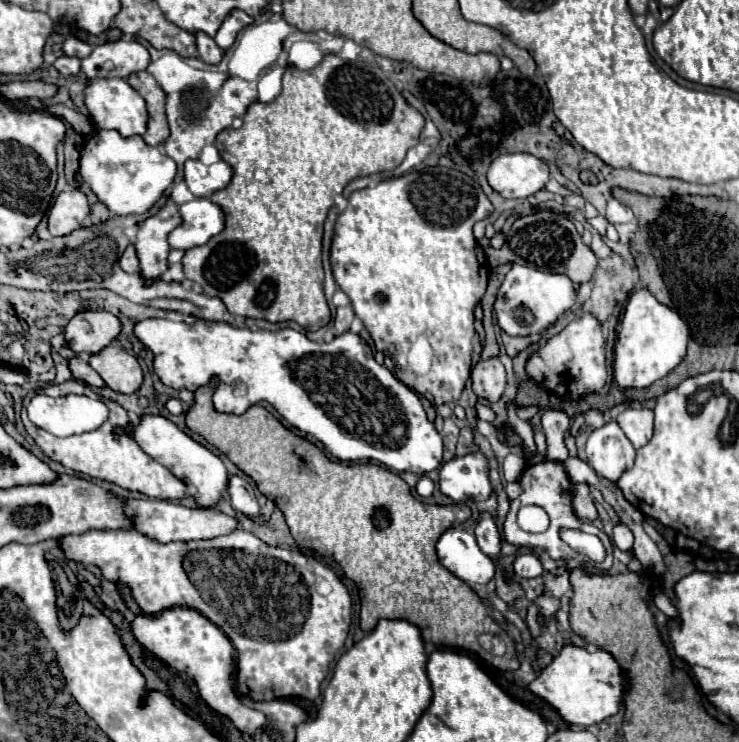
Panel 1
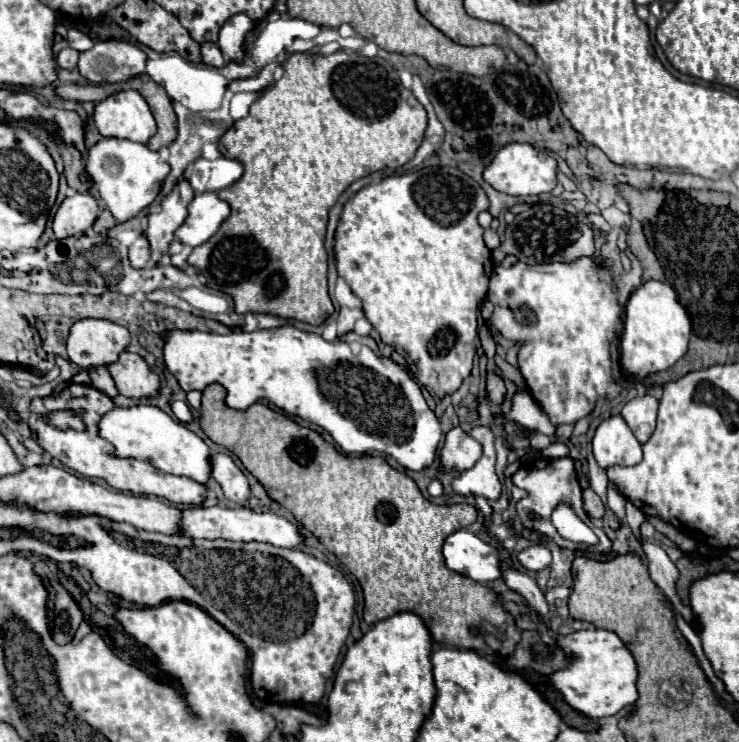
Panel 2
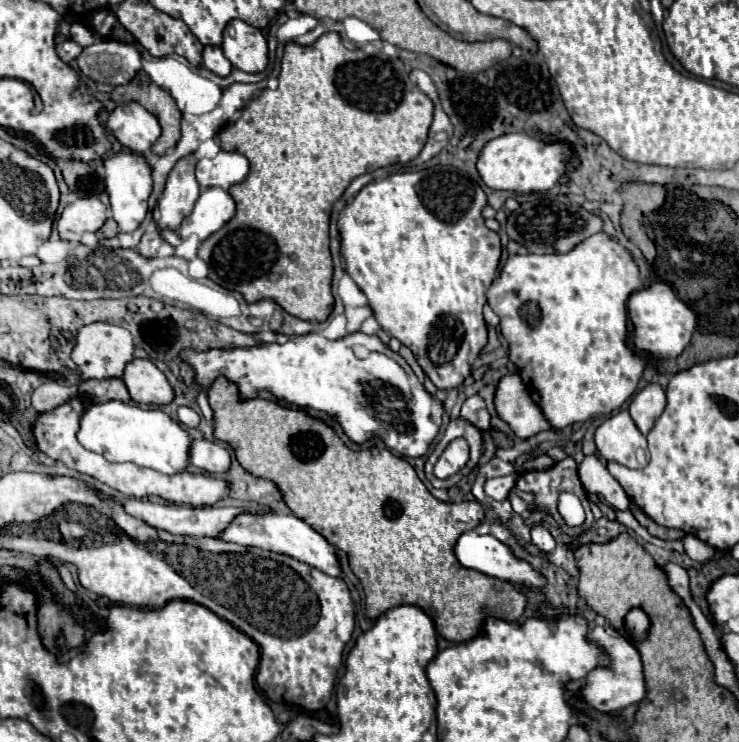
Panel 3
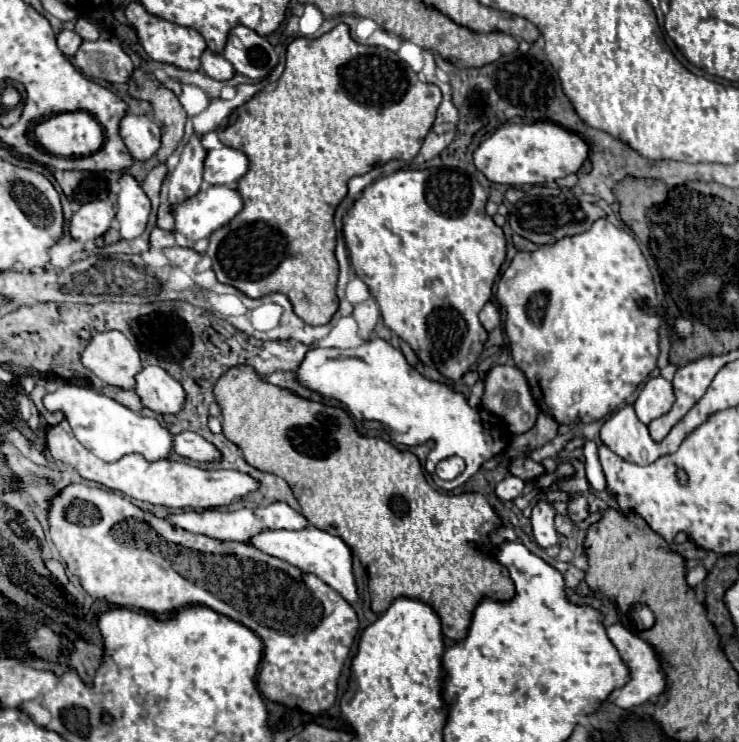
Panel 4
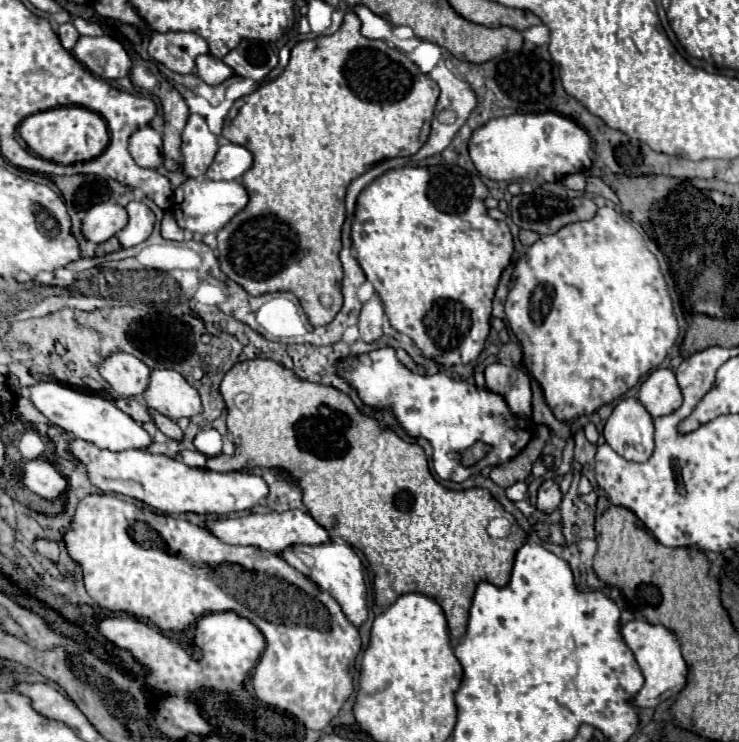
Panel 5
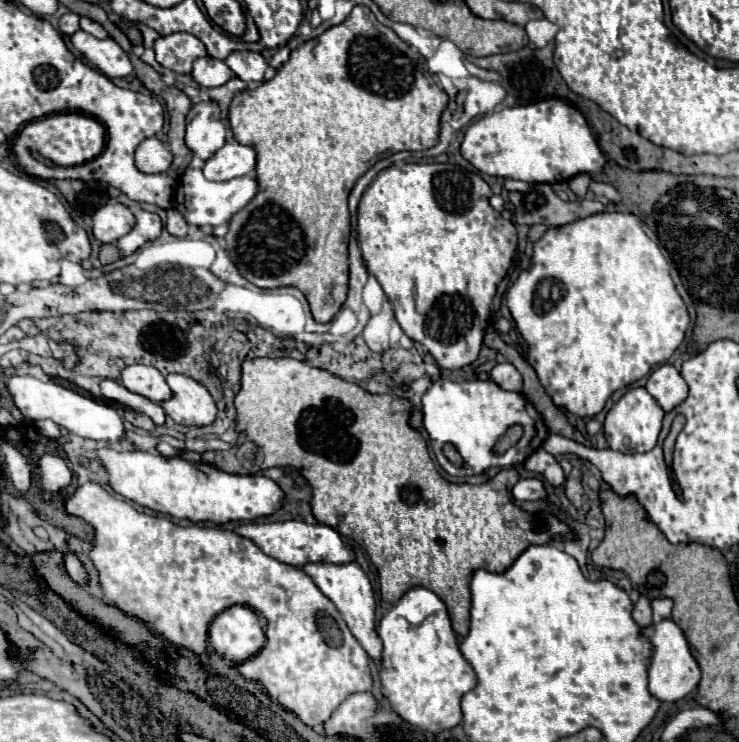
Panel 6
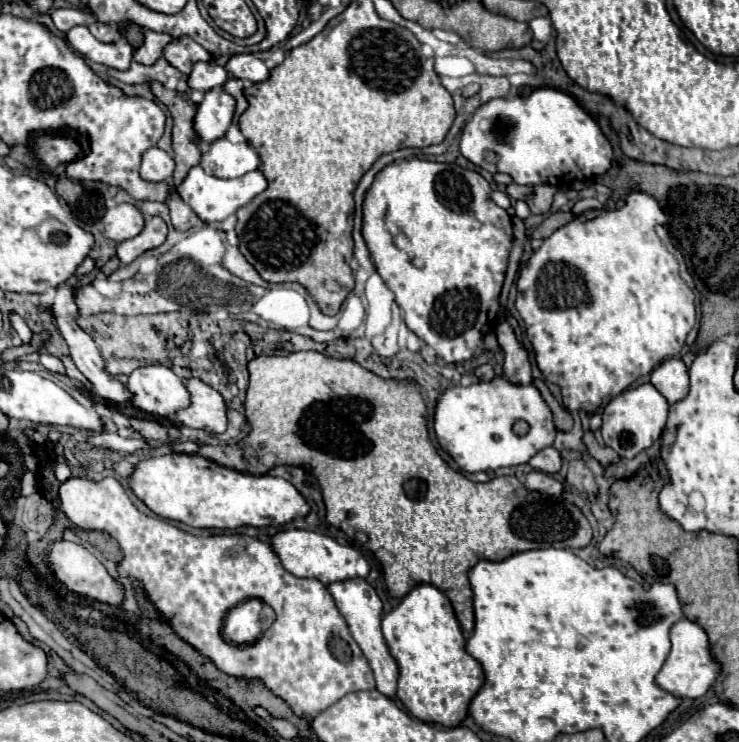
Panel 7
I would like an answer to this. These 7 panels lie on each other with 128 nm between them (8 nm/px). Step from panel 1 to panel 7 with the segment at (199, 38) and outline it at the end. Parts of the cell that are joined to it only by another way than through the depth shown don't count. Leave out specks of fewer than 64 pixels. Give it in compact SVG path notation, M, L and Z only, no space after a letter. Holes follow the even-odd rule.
M196 62L190 76L188 76L188 86L192 90L208 92L216 86L222 86L228 80L226 68L222 68L216 62Z

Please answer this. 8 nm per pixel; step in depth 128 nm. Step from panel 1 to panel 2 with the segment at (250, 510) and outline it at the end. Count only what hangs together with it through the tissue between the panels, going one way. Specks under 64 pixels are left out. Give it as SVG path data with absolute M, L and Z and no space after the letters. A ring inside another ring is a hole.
M212 454L212 478L220 482L224 494L232 502L246 502L250 496L248 480L228 454Z

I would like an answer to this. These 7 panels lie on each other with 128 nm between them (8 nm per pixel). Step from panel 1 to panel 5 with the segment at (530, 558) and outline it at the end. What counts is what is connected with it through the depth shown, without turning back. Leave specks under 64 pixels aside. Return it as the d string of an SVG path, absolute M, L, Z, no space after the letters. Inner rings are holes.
M554 478L544 480L542 486L540 486L540 490L538 490L536 506L538 506L542 512L550 514L550 512L560 504L560 500L562 500L562 492L560 492L558 482L556 482Z

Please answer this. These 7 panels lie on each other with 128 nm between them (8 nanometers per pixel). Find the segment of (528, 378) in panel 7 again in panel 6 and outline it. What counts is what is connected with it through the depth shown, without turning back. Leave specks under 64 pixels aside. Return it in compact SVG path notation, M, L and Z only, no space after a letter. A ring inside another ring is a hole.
M504 362L504 364L496 364L490 372L492 380L502 386L504 390L514 390L514 392L522 392L522 376L520 372L510 364L510 362Z

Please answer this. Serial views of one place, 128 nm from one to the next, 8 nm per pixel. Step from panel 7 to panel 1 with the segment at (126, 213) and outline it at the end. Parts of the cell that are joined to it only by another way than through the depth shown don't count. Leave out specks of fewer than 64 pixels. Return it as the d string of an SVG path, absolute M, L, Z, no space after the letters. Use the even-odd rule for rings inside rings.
M80 190L60 192L48 216L48 230L52 236L66 236L78 228L84 228L88 216L90 204L86 194Z

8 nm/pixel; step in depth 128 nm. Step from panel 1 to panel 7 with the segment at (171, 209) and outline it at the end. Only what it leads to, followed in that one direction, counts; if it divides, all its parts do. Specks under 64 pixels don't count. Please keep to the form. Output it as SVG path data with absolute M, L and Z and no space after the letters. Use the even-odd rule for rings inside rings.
M224 86L208 90L194 118L194 130L198 138L204 142L214 142L216 138L224 136L232 124L234 108L236 100L224 90Z

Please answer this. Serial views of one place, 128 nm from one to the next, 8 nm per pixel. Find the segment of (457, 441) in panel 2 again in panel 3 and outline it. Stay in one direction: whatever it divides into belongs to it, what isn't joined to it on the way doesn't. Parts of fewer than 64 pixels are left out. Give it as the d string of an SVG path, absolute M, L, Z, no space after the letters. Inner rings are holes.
M458 416L458 418L450 420L448 428L444 430L442 440L436 444L436 448L434 448L432 454L428 456L426 466L424 466L424 468L426 468L426 478L434 484L434 488L452 488L452 486L456 486L464 476L468 476L468 472L474 470L474 466L478 464L480 456L482 456L482 432L480 432L472 422L468 422L466 418ZM456 438L464 438L464 440L468 442L468 446L470 446L470 460L468 460L468 464L466 464L458 474L454 474L454 476L450 476L450 478L446 478L446 480L438 480L438 478L432 474L432 468L434 468L436 460L438 460L438 456L444 452L446 444L450 444L450 442L456 440Z

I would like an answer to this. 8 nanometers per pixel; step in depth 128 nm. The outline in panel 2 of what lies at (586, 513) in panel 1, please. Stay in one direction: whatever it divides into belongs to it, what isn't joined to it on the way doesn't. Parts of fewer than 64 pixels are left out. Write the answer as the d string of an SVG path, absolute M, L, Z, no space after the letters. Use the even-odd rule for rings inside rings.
M592 488L584 490L584 510L588 512L590 518L602 518L606 514L604 504L600 502L598 494Z

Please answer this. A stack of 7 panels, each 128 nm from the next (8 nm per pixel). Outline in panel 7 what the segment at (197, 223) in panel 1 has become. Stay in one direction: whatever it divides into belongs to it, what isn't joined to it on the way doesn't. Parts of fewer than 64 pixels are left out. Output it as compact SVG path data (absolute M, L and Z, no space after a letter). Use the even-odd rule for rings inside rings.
M194 166L186 180L176 188L178 194L182 196L182 200L198 214L198 218L202 218L204 222L212 224L212 222L222 222L226 220L230 214L234 214L238 208L242 208L244 204L248 204L254 196L258 196L260 192L264 192L268 186L264 174L260 170L252 170L240 178L234 180L222 180L216 176L210 176L202 170L202 166Z

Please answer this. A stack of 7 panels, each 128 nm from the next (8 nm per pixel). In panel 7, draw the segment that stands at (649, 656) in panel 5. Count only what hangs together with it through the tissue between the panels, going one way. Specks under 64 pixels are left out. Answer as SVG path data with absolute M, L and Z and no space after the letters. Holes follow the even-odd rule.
M684 618L672 626L670 640L672 640L672 650L670 650L662 670L656 676L658 686L676 694L676 696L682 696L682 698L704 696L722 672L722 664L712 656L710 640L708 640L704 628L700 628L700 624Z

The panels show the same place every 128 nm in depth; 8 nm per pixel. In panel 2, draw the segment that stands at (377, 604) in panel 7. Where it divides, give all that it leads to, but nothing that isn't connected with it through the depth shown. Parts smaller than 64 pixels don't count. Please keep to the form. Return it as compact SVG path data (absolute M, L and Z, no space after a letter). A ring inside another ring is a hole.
M248 506L240 508L184 508L182 510L182 534L190 538L222 538L232 542L266 542L280 548L298 548L304 544L298 524L274 514L256 512Z

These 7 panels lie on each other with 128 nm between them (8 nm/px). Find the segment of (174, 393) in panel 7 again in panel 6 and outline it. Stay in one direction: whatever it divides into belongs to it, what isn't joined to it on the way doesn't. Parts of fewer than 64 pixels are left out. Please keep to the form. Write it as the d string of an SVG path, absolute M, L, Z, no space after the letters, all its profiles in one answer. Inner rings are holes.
M142 364L126 366L120 374L120 382L130 392L142 394L156 404L172 398L172 390L168 388L164 376L152 366L142 366Z

